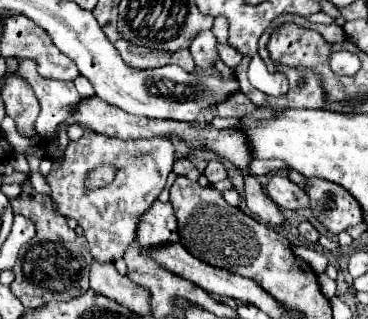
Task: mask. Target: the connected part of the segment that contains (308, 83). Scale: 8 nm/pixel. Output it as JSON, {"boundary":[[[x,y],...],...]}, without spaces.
{"boundary":[[[244,56],[240,66],[234,70],[234,74],[240,80],[242,92],[256,106],[268,106],[268,108],[274,108],[274,110],[282,110],[282,108],[322,108],[326,96],[324,96],[324,90],[318,84],[318,76],[312,70],[306,70],[306,68],[282,68],[282,72],[286,74],[286,78],[290,82],[290,90],[282,98],[272,98],[272,96],[266,96],[260,90],[250,86],[250,82],[246,78],[248,64],[250,64],[250,58]]]}

